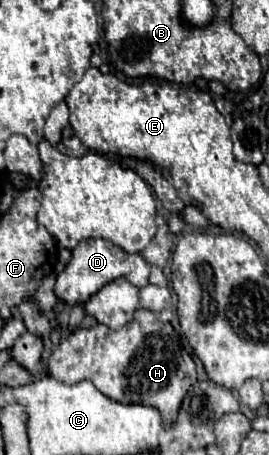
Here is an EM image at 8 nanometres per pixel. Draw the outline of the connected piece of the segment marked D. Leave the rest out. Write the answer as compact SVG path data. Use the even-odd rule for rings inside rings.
M86 239L82 243L78 243L76 249L72 249L72 259L70 263L66 265L66 269L58 275L56 279L56 295L74 305L74 303L86 303L94 293L98 293L104 285L112 283L114 279L128 279L132 285L136 285L138 289L140 287L146 287L150 281L150 271L152 271L152 265L142 257L142 255L130 255L126 253L124 249L116 247L114 243L106 241L106 239Z

